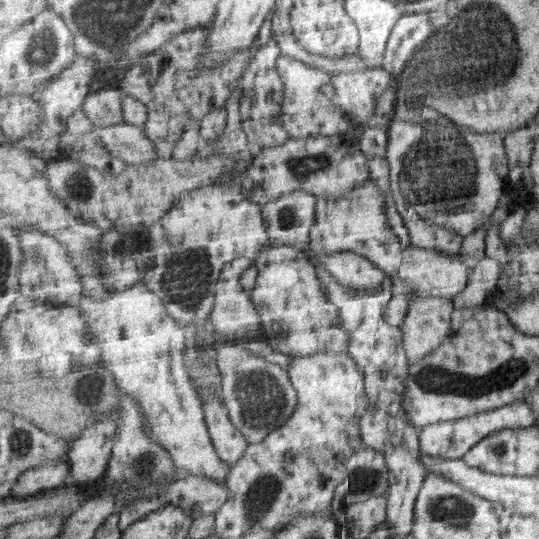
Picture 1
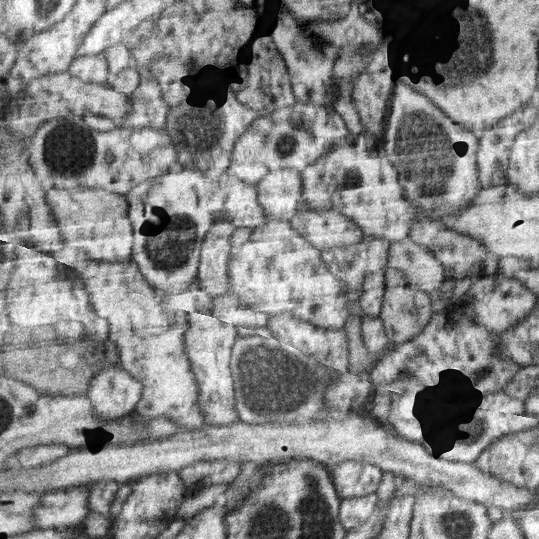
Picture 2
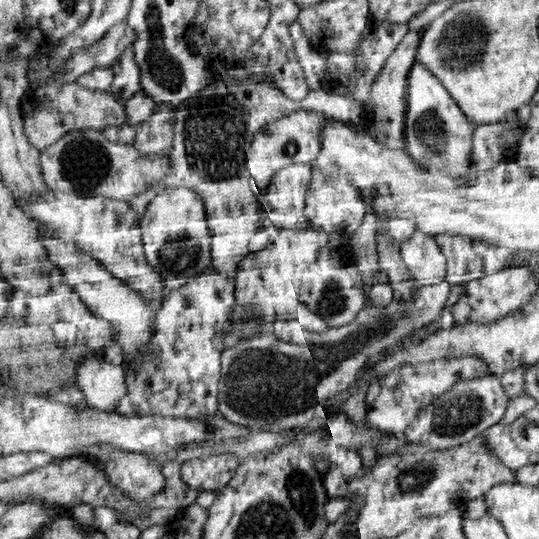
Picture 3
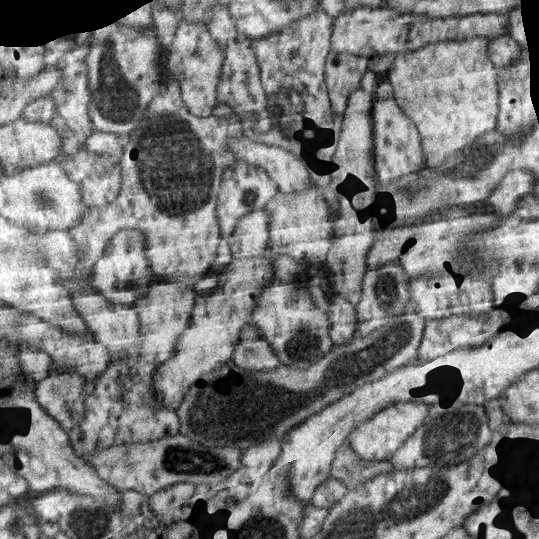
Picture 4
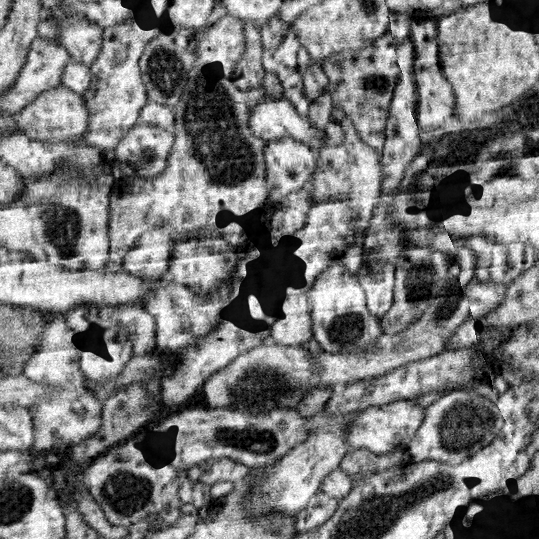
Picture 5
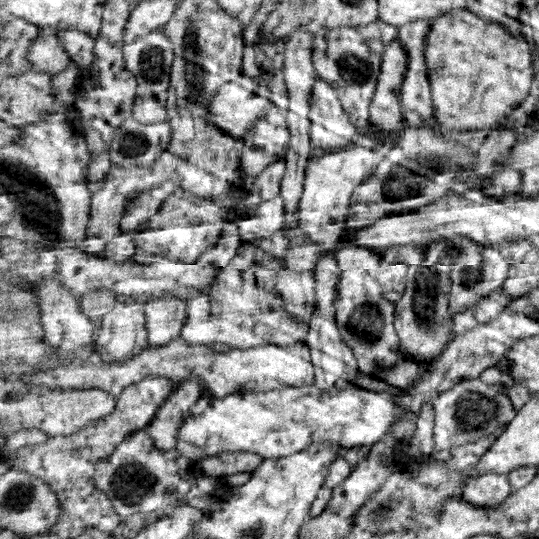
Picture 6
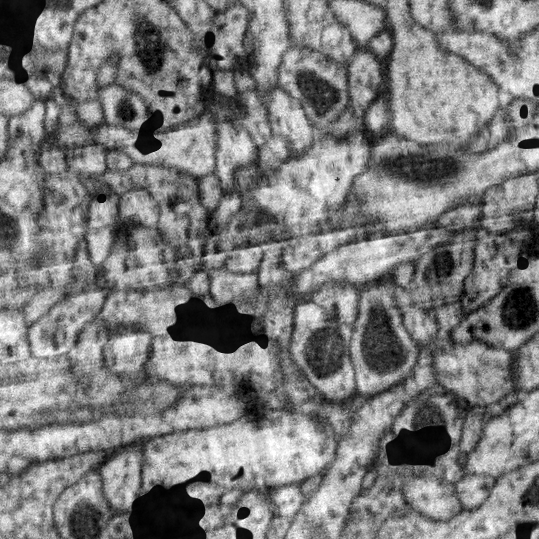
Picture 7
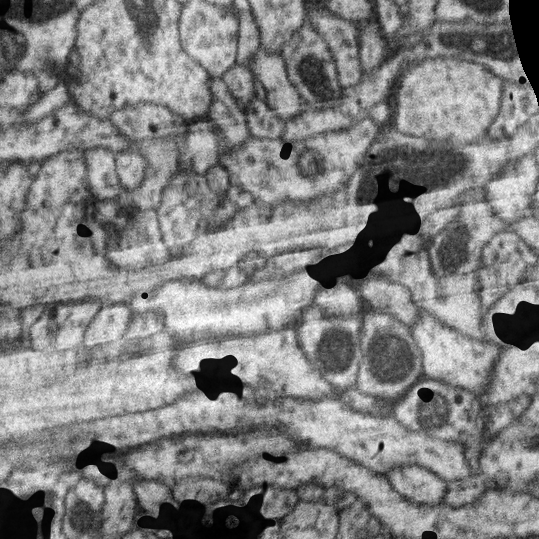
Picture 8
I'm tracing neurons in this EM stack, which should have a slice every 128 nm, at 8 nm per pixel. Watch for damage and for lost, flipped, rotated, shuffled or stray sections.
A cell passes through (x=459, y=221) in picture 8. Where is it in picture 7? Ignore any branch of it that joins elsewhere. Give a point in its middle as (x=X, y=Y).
(x=441, y=276)

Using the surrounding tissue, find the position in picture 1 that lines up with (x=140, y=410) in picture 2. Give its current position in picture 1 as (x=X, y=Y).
(x=135, y=438)

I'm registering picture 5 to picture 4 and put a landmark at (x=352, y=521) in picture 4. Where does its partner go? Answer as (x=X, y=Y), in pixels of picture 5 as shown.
(x=364, y=511)

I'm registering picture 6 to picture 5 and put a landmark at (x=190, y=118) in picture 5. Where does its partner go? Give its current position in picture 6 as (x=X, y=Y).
(x=173, y=106)

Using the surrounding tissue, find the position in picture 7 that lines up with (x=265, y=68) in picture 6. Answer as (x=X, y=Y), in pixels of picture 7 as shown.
(x=231, y=101)

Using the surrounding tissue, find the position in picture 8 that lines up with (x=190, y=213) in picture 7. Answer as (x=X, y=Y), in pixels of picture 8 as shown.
(x=193, y=210)

